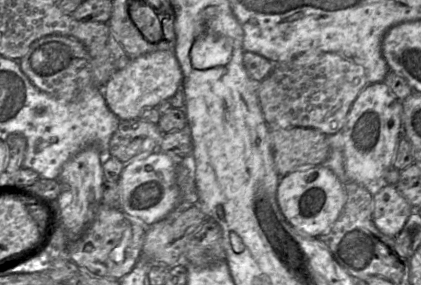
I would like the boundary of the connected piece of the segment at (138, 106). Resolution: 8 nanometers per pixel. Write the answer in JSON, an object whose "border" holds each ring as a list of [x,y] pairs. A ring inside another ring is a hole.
{"border":[[[159,50],[134,59],[116,71],[103,89],[108,108],[119,120],[133,120],[150,107],[157,107],[162,101],[169,100],[181,87],[183,74],[173,50]]]}

